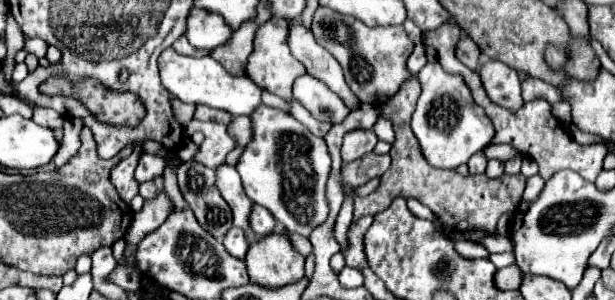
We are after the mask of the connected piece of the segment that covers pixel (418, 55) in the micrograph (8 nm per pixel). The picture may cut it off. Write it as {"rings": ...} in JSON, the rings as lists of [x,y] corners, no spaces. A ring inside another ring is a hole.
{"rings":[[[416,44],[414,54],[410,54],[410,58],[408,58],[408,70],[412,70],[412,74],[418,74],[426,62],[428,62],[426,46],[424,44]]]}

